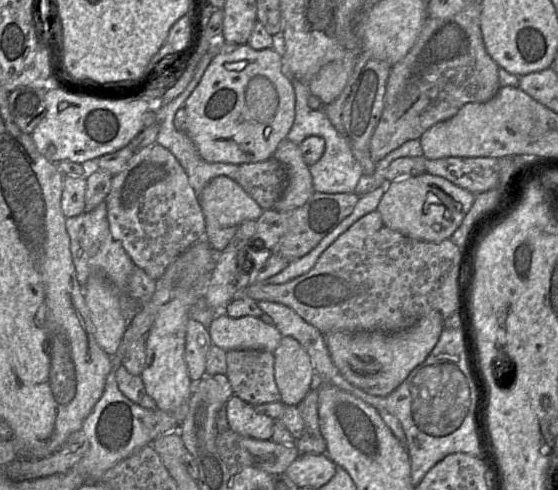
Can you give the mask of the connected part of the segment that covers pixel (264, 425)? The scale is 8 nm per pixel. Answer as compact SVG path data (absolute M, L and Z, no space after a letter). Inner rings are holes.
M233 395L226 403L229 428L257 440L271 440L274 420L255 411L254 407Z

